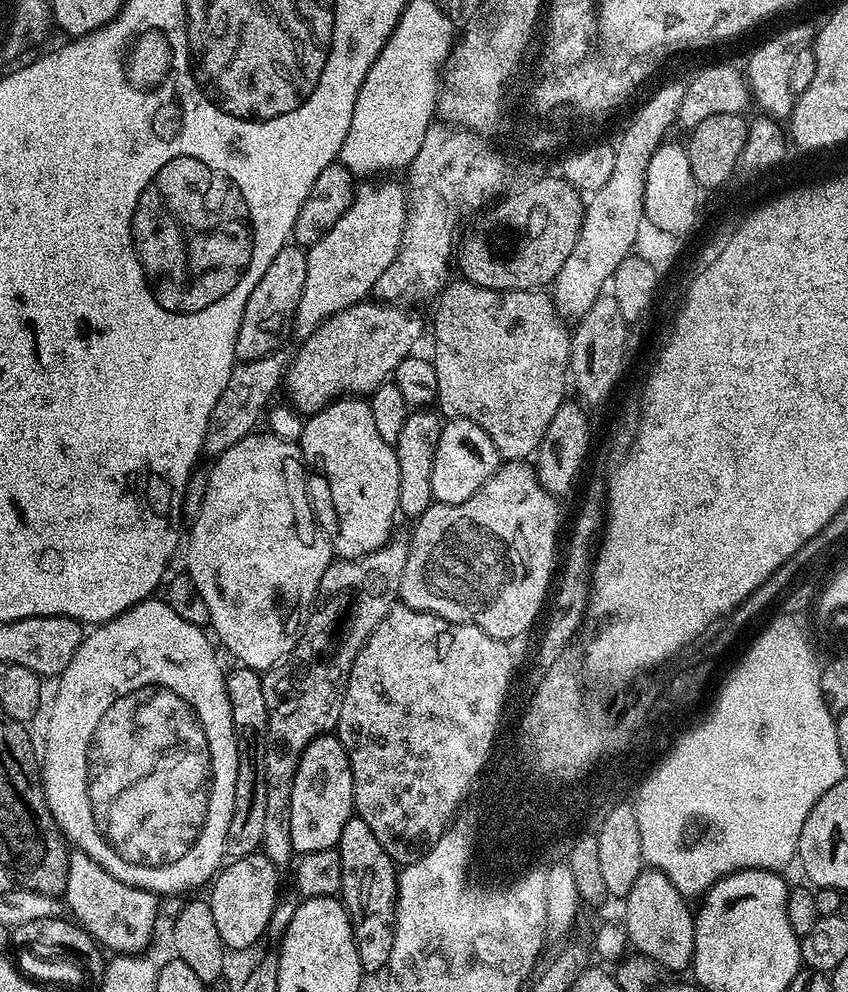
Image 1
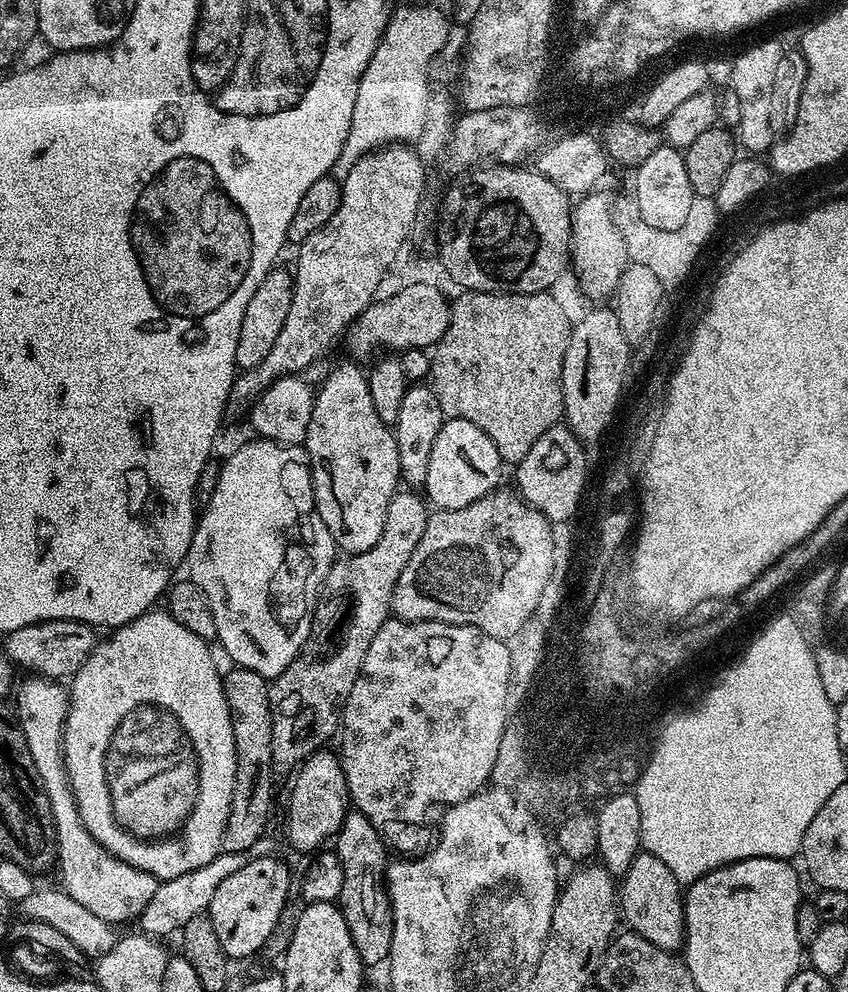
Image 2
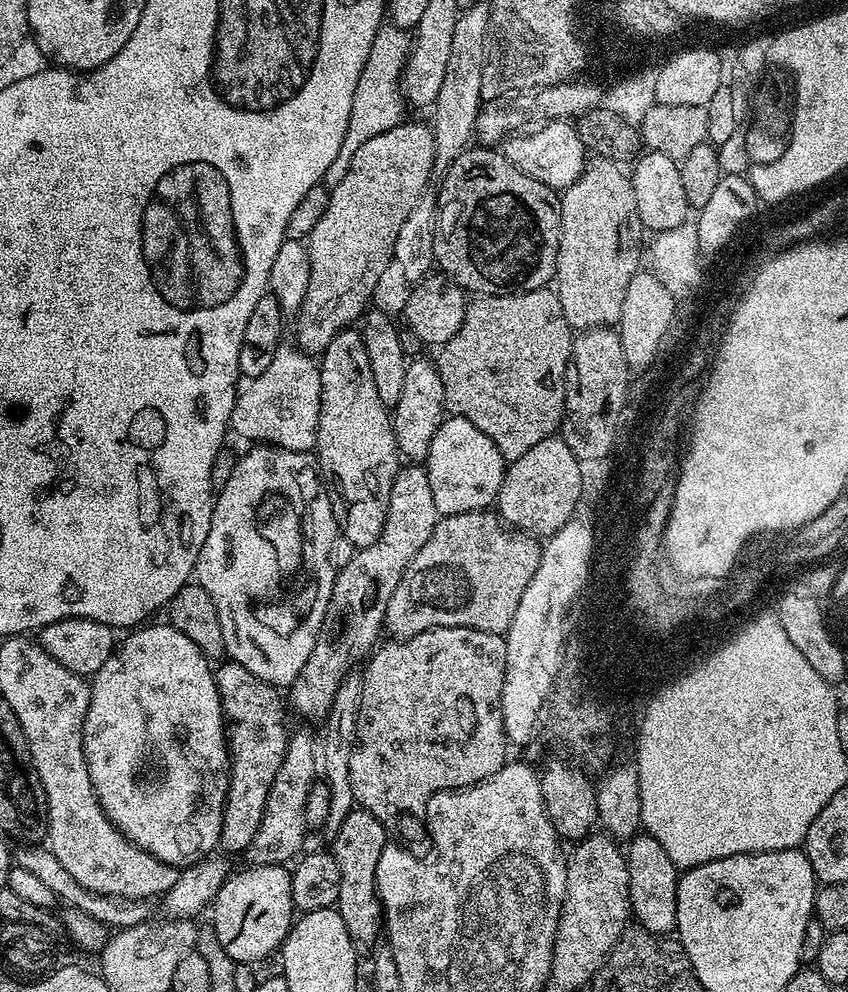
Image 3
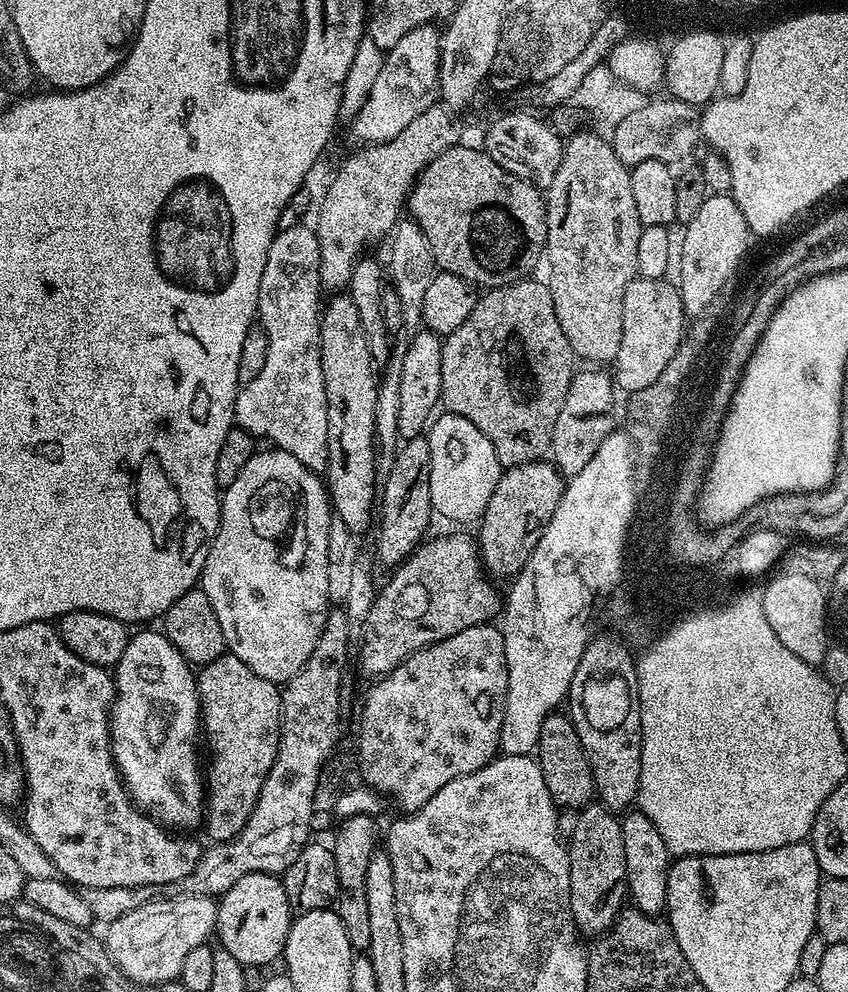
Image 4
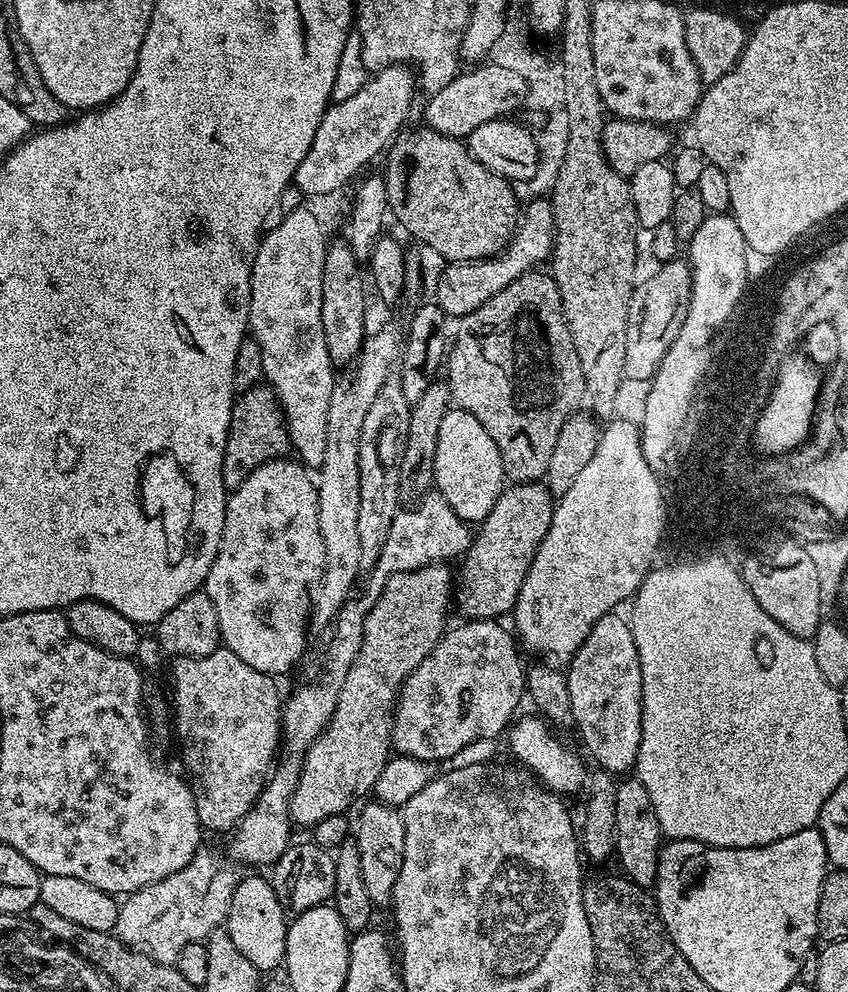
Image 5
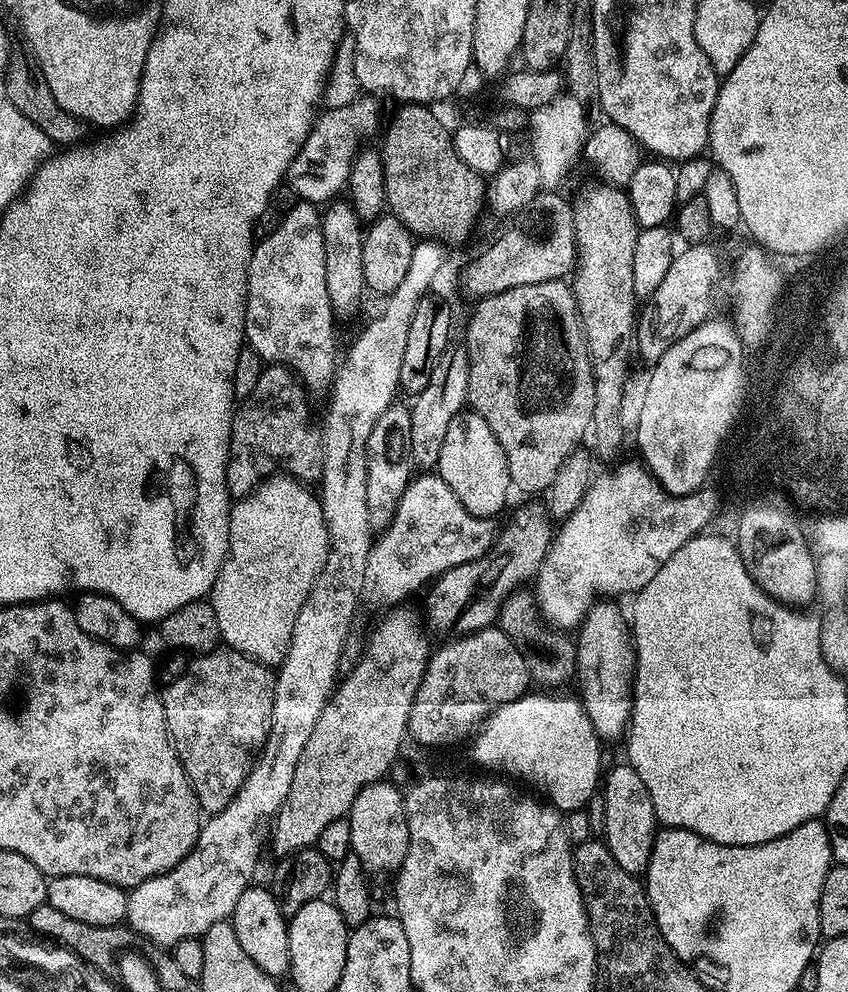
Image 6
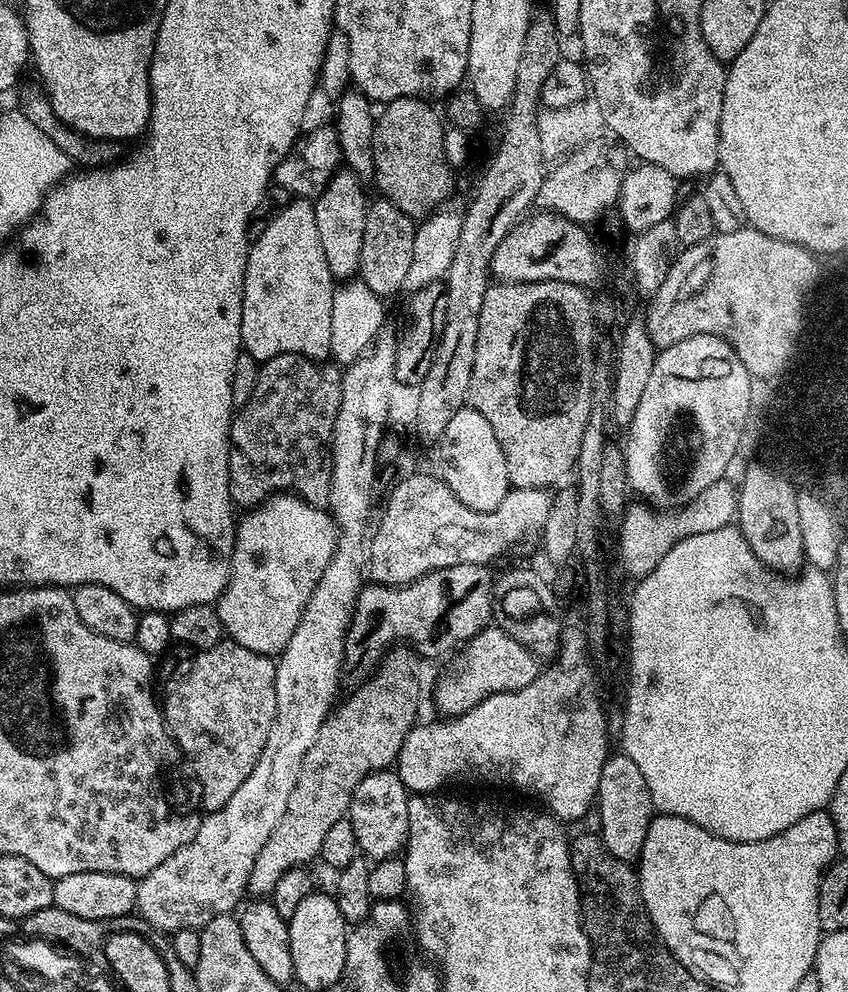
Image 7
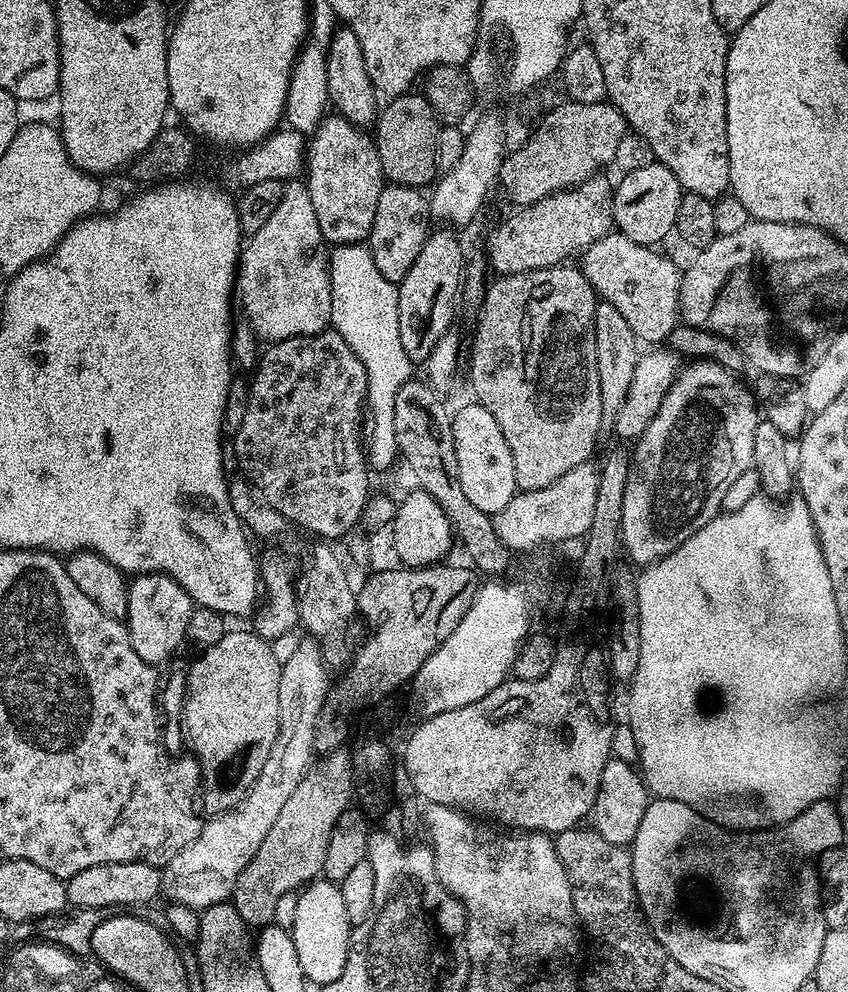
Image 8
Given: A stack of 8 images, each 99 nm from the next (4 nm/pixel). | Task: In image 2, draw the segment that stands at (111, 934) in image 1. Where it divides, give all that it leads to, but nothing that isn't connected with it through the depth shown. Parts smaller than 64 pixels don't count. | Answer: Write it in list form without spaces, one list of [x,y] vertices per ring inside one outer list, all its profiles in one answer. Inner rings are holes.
[[[44,688],[41,692],[24,692],[18,696],[15,697],[20,707],[18,723],[28,739],[30,758],[34,758],[34,766],[38,766],[38,774],[50,798],[52,816],[56,819],[56,851],[63,890],[110,925],[121,926],[127,920],[135,921],[154,897],[158,881],[146,870],[138,870],[107,852],[82,822],[64,765],[64,721],[68,719],[69,693],[65,689],[63,692],[60,688]]]

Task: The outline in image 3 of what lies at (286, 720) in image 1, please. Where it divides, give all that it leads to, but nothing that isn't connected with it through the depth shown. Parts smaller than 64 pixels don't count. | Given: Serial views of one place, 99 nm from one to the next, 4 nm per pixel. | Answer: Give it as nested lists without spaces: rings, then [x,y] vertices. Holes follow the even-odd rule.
[[[416,462],[401,467],[394,478],[394,486],[390,486],[390,502],[378,542],[353,551],[353,556],[344,565],[339,565],[326,623],[318,634],[314,650],[310,650],[306,666],[302,666],[298,678],[294,678],[287,689],[287,703],[291,711],[293,708],[302,719],[324,722],[339,684],[348,672],[353,671],[355,664],[352,663],[360,659],[363,661],[377,647],[385,627],[387,603],[418,550],[426,546],[430,534],[436,529],[437,519],[427,467]]]

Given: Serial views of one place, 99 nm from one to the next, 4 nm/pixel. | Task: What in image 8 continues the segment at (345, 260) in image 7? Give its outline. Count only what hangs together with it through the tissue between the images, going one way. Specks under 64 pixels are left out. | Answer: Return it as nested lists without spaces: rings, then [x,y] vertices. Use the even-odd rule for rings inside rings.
[[[325,115],[306,144],[306,185],[315,217],[318,218],[318,228],[329,245],[363,245],[367,241],[374,226],[378,194],[382,194],[385,183],[386,177],[382,171],[382,162],[378,158],[375,139],[365,129],[357,128],[342,115]]]

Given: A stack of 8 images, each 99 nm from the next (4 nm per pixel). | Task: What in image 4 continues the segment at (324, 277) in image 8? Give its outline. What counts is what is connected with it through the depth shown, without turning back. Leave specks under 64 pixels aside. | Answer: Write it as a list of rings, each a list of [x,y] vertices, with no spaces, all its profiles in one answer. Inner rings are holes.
[[[299,224],[277,231],[262,270],[256,307],[259,327],[268,335],[266,362],[262,374],[237,391],[234,424],[298,458],[311,472],[324,474],[328,470],[328,407],[320,357],[320,266],[313,227]]]

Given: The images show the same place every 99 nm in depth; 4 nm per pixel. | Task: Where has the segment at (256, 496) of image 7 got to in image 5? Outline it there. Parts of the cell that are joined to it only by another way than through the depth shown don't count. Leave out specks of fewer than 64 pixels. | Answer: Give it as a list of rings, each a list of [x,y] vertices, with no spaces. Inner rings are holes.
[[[257,386],[237,395],[232,405],[230,430],[226,438],[226,450],[222,458],[222,482],[225,489],[242,486],[246,478],[258,466],[271,460],[287,457],[290,452],[288,428],[284,424],[284,411],[276,401],[276,395],[267,386]]]

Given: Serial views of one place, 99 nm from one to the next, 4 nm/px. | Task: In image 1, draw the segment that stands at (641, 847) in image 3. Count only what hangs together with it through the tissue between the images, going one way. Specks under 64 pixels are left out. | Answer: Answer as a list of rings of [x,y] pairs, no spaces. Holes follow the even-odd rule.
[[[645,867],[638,874],[634,886],[630,886],[630,894],[623,897],[624,920],[623,927],[628,930],[631,947],[637,953],[649,956],[663,969],[680,972],[689,967],[694,954],[694,930],[696,921],[693,909],[688,909],[689,901],[656,868]]]

